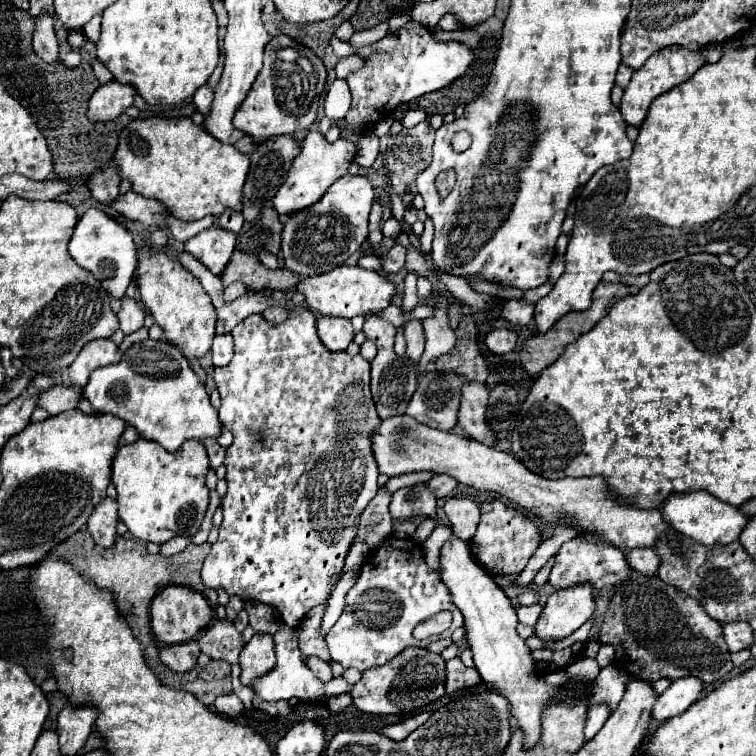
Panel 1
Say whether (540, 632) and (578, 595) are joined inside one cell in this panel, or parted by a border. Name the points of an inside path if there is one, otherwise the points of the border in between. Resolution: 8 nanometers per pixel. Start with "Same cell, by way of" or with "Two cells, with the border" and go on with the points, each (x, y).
Same cell, by way of (542, 632)

